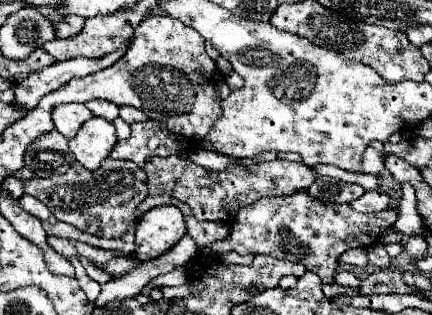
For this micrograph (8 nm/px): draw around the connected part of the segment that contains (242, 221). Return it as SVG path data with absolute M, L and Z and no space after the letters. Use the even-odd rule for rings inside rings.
M296 192L282 198L260 198L258 202L242 208L232 224L230 236L216 240L210 248L198 250L202 256L222 256L226 252L238 254L272 254L280 260L304 264L306 270L316 272L322 282L332 284L338 268L338 256L356 246L372 246L384 228L396 222L396 212L386 210L378 214L360 214L348 204L322 206L314 202L308 192Z

